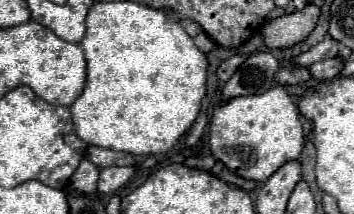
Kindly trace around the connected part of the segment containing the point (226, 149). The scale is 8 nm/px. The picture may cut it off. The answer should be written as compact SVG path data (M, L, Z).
M282 85L272 87L260 95L248 95L248 97L236 97L236 99L222 101L214 107L212 117L210 117L210 133L208 133L210 151L218 161L222 161L238 177L250 179L250 181L266 181L278 167L282 167L284 163L292 159L298 159L302 151L304 129L302 129L298 116L298 107L292 103L288 91Z

